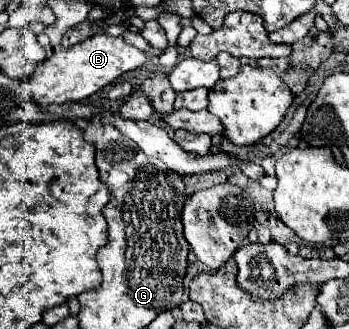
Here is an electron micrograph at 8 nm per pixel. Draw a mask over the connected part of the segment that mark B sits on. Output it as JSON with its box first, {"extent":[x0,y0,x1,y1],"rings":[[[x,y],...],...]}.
{"extent":[26,33,146,105],"rings":[[[96,33],[82,41],[80,45],[74,45],[70,49],[60,49],[52,53],[46,61],[42,61],[36,67],[36,73],[28,79],[26,87],[34,101],[40,105],[52,105],[52,103],[66,103],[66,101],[82,101],[96,93],[98,89],[114,83],[118,77],[122,77],[128,71],[134,71],[136,67],[142,67],[146,63],[146,53],[128,45],[122,37],[112,37],[108,33]]]}

